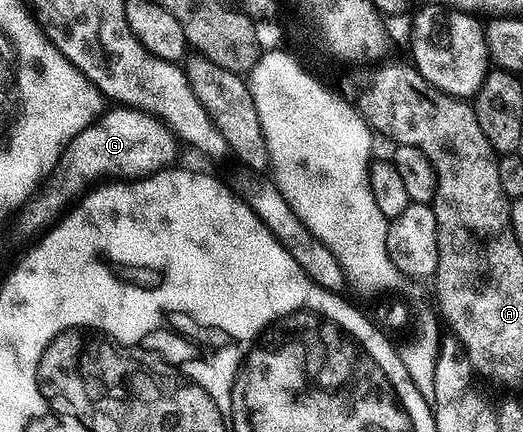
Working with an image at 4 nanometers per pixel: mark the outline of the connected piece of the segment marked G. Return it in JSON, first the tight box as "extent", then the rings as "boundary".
{"extent":[21,107,177,233],"boundary":[[[109,107],[96,117],[94,123],[86,126],[82,134],[74,137],[66,150],[62,150],[54,170],[43,181],[31,203],[23,209],[21,226],[28,232],[36,233],[47,229],[60,219],[77,197],[105,178],[139,178],[173,167],[177,163],[176,144],[176,133],[159,117],[137,108]]]}

